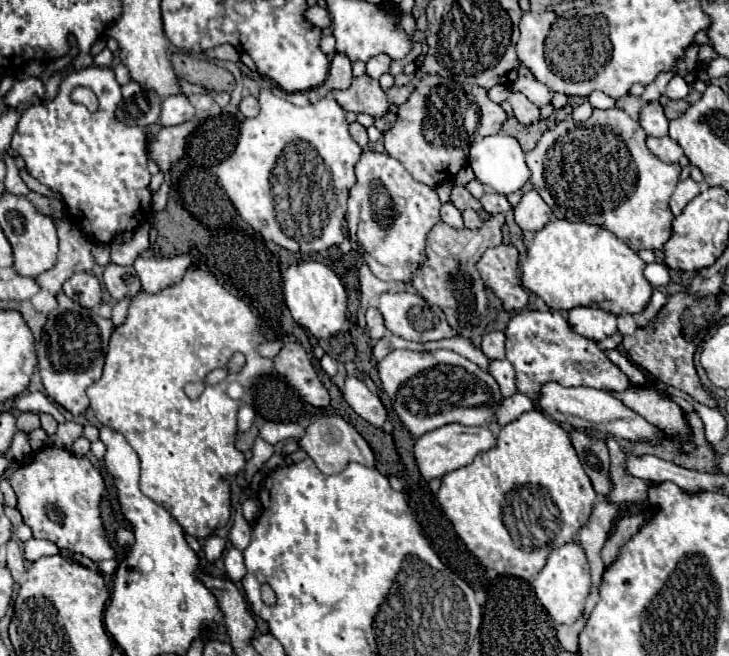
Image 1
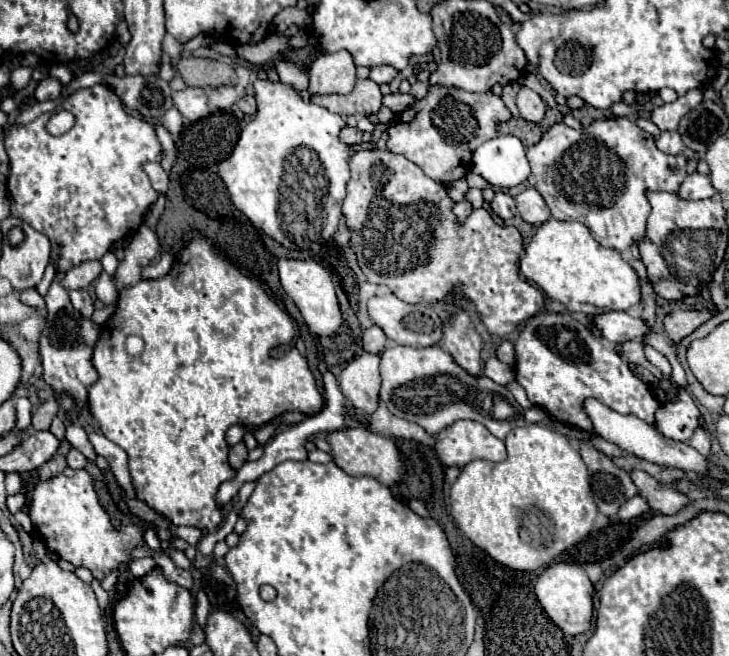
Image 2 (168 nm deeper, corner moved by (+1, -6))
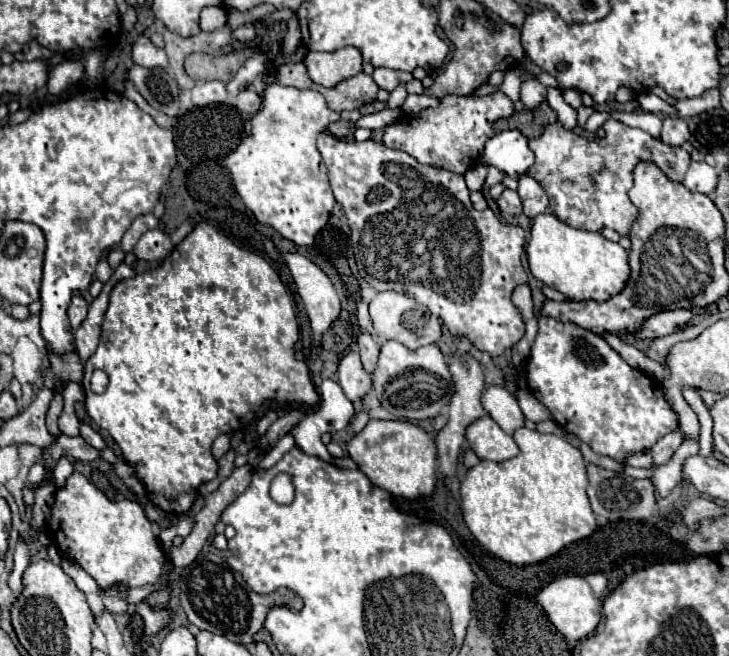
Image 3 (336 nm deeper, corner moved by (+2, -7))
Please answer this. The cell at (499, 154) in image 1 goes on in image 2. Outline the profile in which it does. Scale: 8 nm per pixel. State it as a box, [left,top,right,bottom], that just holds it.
[471,136,531,188]

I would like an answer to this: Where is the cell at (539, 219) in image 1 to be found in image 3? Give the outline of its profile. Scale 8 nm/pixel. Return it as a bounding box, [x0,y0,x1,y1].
[518,175,548,219]

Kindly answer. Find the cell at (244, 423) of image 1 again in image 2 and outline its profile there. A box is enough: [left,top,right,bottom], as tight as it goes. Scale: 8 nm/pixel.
[225,424,245,446]

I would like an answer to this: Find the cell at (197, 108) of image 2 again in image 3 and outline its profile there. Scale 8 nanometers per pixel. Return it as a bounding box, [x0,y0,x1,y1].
[192,81,228,107]

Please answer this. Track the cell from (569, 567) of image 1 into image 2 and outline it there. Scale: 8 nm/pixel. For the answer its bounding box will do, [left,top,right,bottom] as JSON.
[535,562,595,636]

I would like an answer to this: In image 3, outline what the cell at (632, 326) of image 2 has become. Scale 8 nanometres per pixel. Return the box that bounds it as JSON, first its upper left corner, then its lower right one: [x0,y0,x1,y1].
[632,309,692,339]

